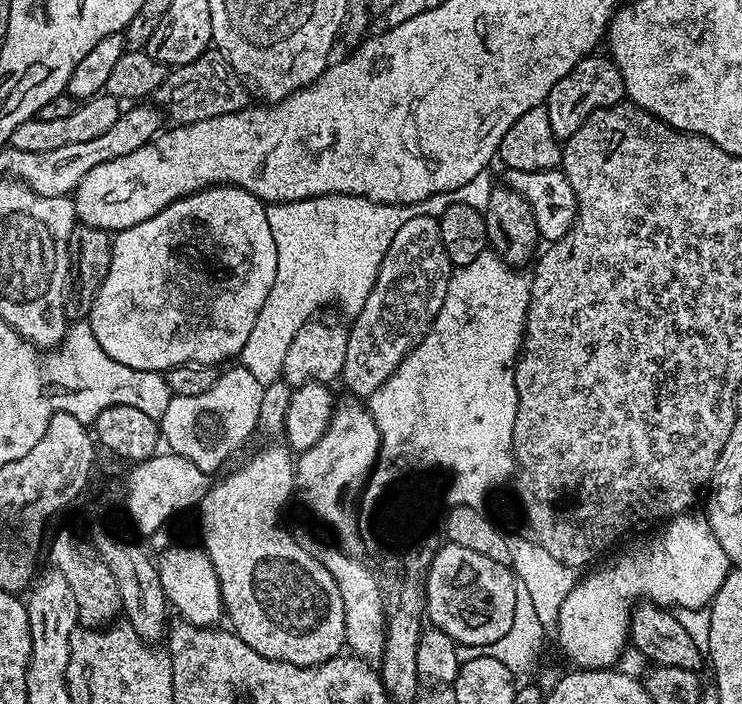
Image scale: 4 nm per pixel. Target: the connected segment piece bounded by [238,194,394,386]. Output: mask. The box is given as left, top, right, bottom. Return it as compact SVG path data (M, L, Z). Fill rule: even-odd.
M326 194L325 196L311 196L305 200L298 202L290 202L289 204L268 204L266 207L266 218L270 222L270 234L274 234L274 246L278 246L278 270L274 274L274 286L270 290L270 294L266 298L266 306L262 306L262 310L258 314L258 318L254 322L254 330L250 330L250 338L246 338L246 346L242 346L238 357L239 367L250 370L250 375L254 377L259 384L269 385L275 380L281 379L284 370L284 359L286 358L286 350L290 346L290 342L294 342L294 334L298 334L298 330L307 320L313 319L314 314L319 308L324 308L328 304L328 300L333 300L338 307L344 312L355 314L364 307L366 298L372 289L372 283L376 281L376 275L380 267L376 265L376 252L380 252L380 248L376 248L376 240L392 240L392 204L379 204L373 200L367 200L361 196L347 196L346 194Z

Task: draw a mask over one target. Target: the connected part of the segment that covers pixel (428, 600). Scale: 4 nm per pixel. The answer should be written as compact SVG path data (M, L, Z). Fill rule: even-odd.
M447 542L435 549L430 570L424 577L424 606L431 627L441 628L457 645L469 644L472 650L484 650L488 645L498 642L502 634L510 631L514 623L514 594L517 579L511 568L502 566L490 558L477 554L475 550L466 550L466 546L458 546Z

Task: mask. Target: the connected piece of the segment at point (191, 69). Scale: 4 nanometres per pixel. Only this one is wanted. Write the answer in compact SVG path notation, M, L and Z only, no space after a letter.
M205 54L194 62L173 67L156 87L154 104L167 119L168 116L172 119L173 125L183 126L242 111L250 104L248 92L250 93L249 85L241 77L225 67L215 55Z

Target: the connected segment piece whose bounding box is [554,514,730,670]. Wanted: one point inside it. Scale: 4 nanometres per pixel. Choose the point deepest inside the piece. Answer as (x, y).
(685, 566)

